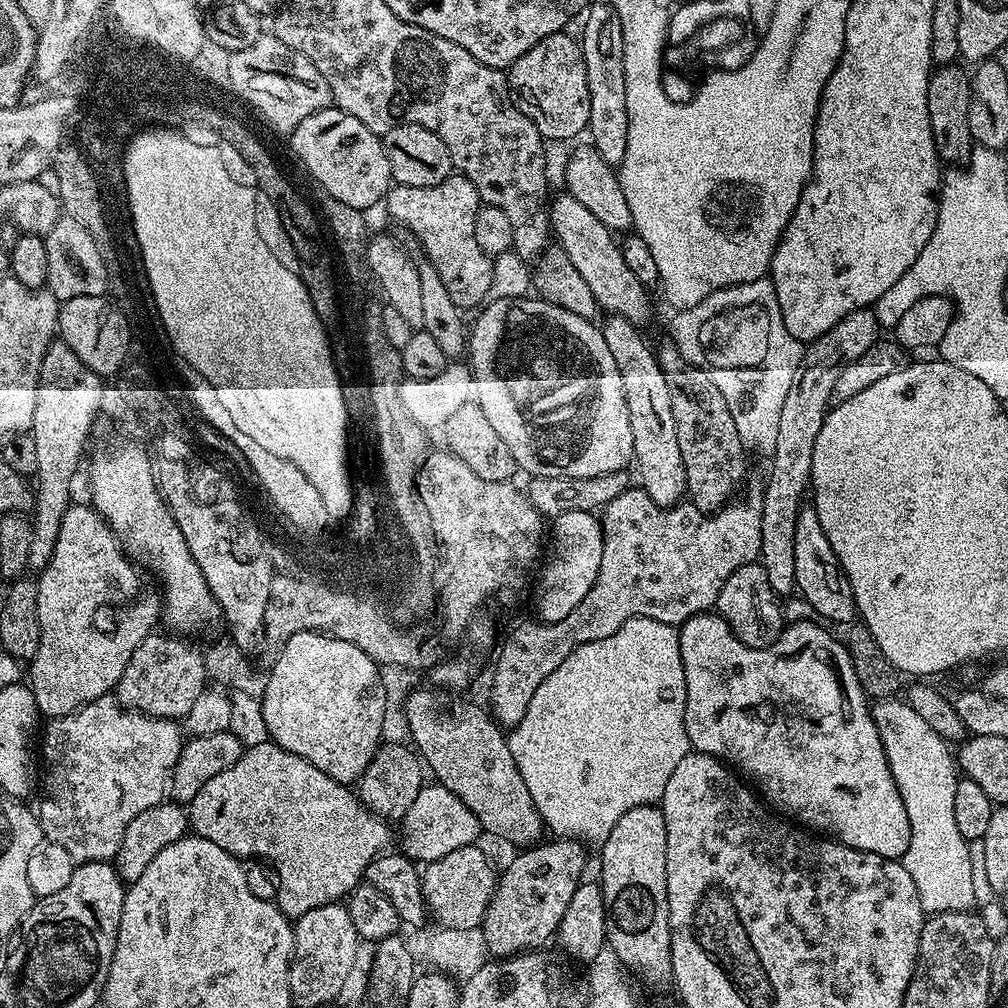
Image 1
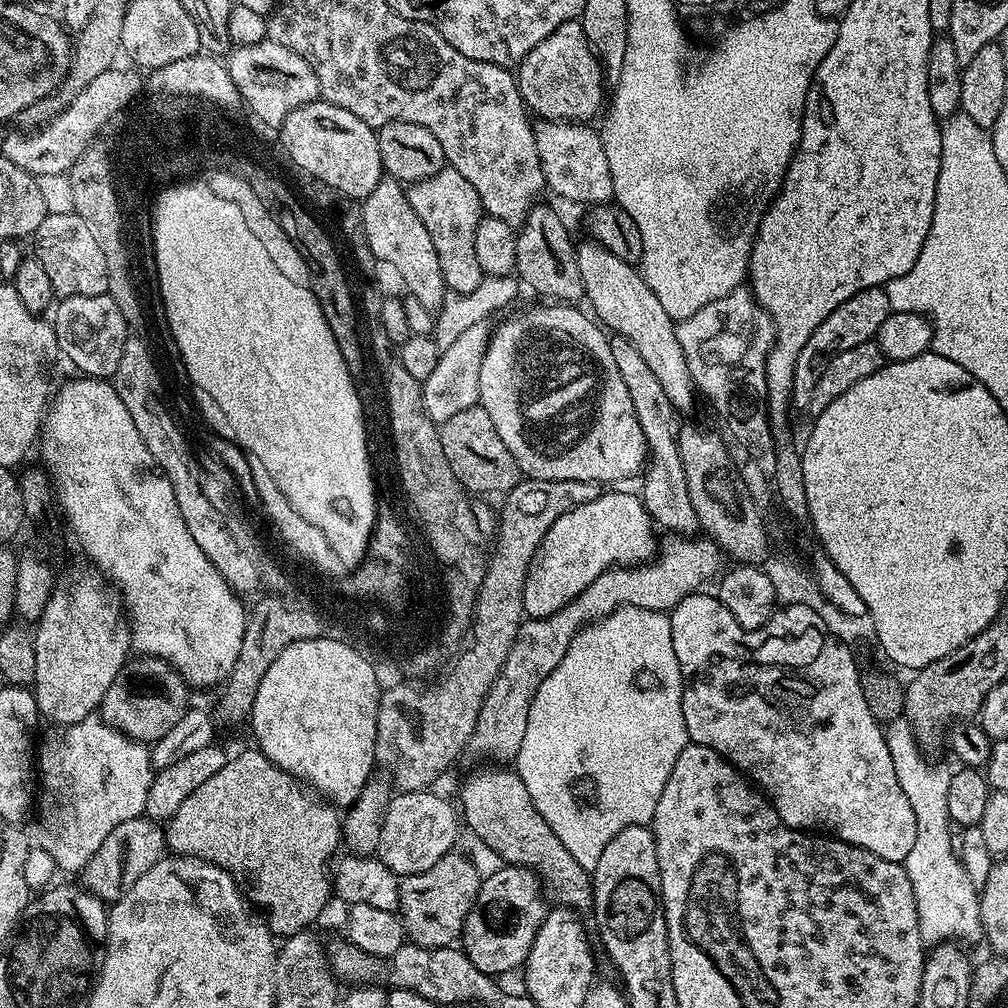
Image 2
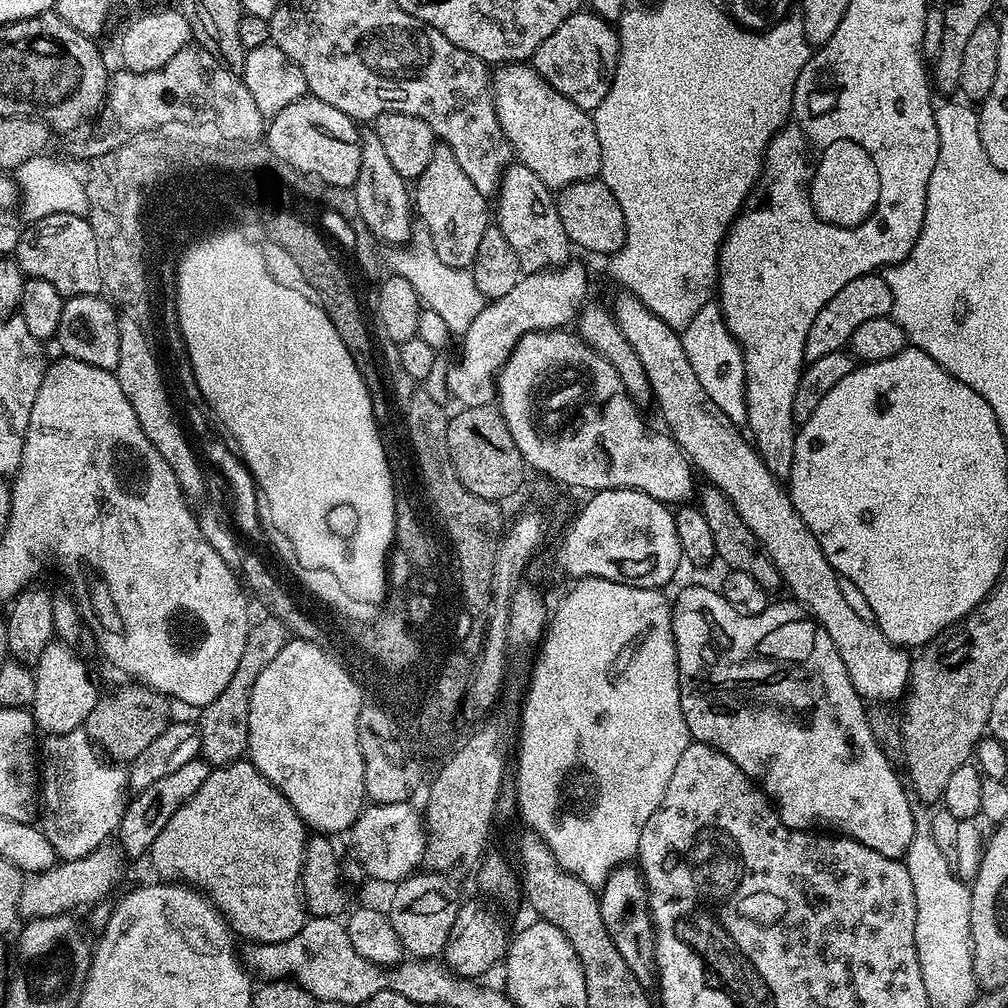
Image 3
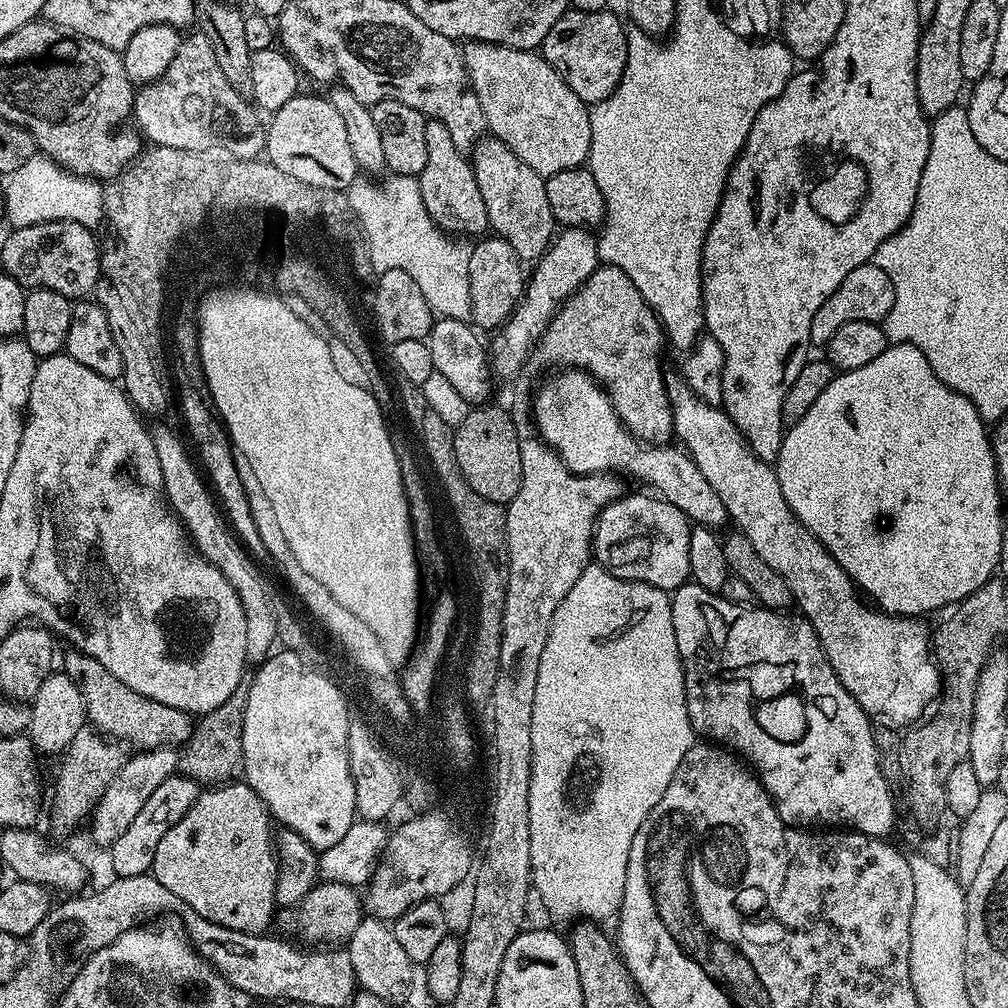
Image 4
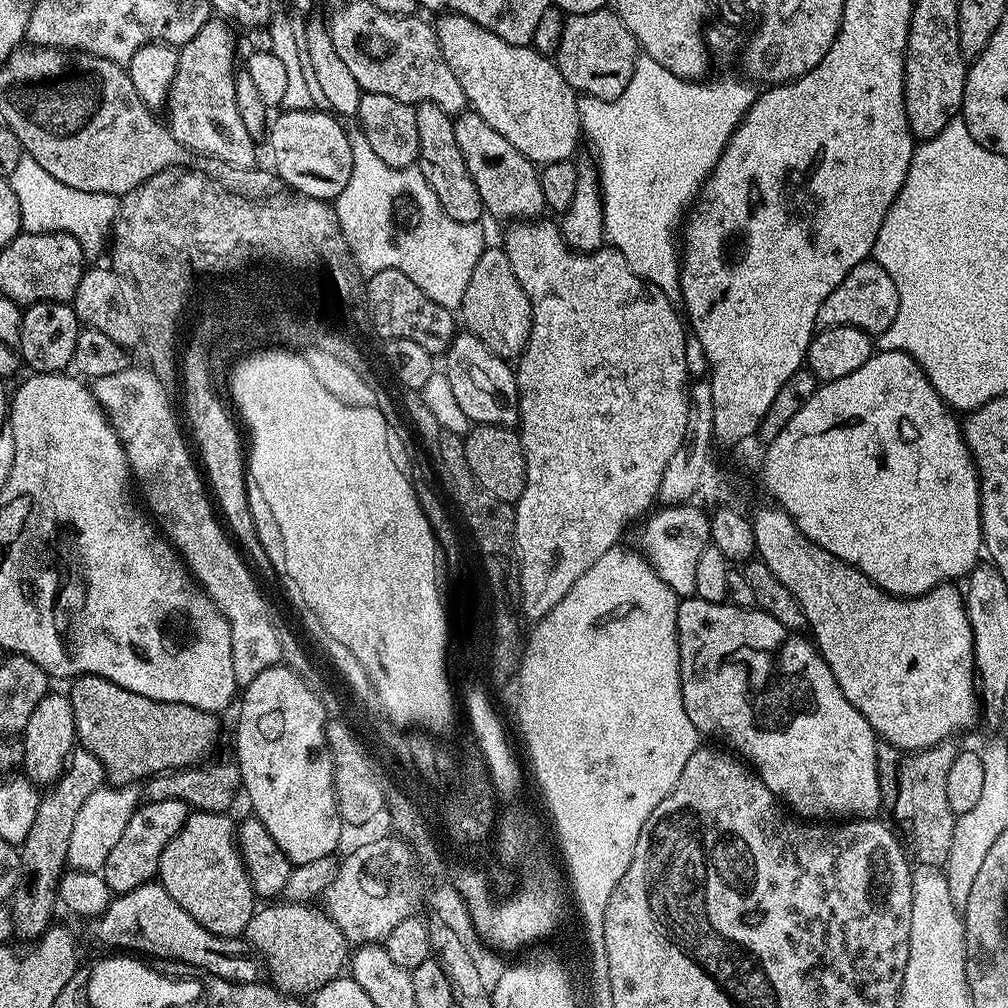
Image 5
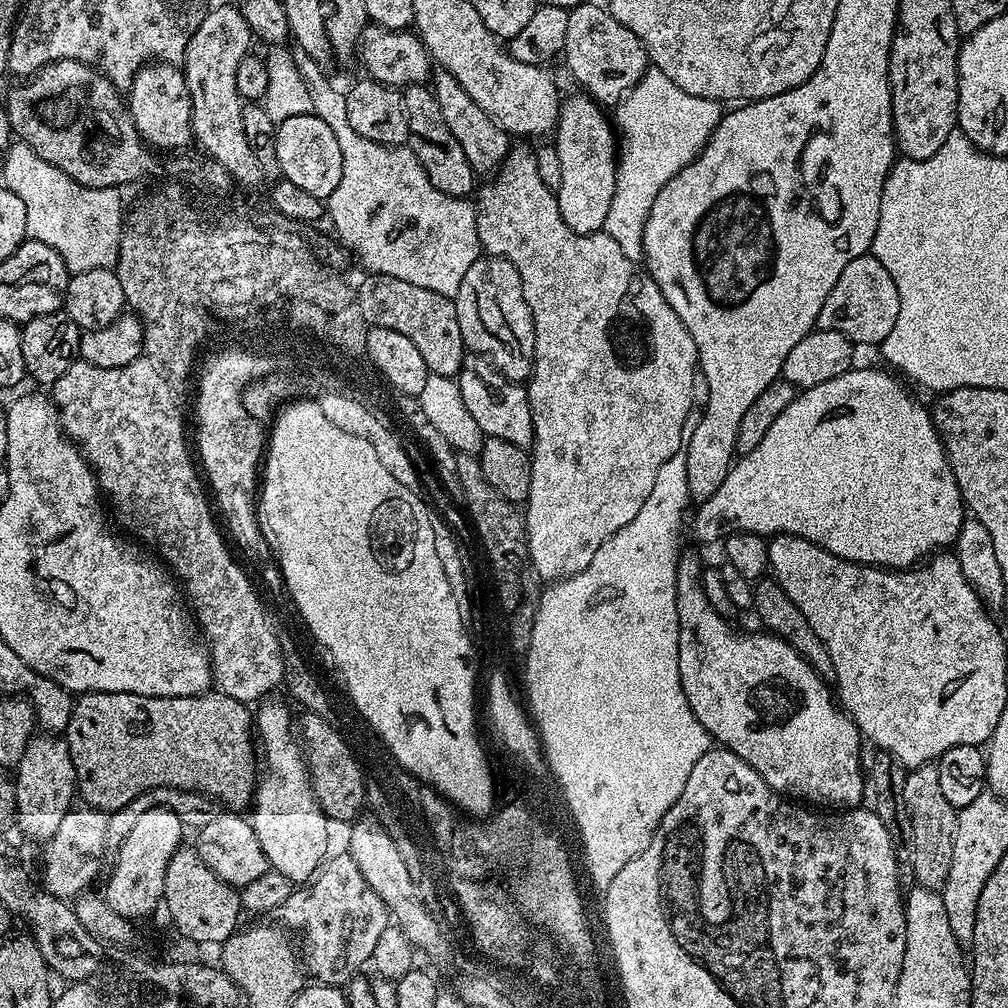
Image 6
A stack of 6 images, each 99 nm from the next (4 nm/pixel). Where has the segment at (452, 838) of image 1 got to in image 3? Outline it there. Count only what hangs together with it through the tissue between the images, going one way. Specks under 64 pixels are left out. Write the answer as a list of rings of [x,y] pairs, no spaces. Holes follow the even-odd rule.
[[[369,803],[364,811],[356,820],[350,829],[352,836],[352,848],[355,859],[364,867],[365,874],[373,880],[381,880],[384,884],[395,886],[401,880],[408,879],[417,871],[419,864],[423,865],[426,860],[426,849],[428,847],[428,838],[426,835],[426,825],[422,819],[421,813],[417,811],[411,803],[402,804],[377,804]]]

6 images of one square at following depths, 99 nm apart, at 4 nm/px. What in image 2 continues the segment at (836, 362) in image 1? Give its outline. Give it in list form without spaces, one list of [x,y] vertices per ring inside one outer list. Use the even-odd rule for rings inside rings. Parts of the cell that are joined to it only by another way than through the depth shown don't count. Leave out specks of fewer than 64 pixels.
[[[883,287],[867,288],[854,294],[854,298],[846,298],[846,302],[842,302],[842,306],[834,309],[818,326],[818,330],[814,330],[810,338],[806,338],[806,346],[802,346],[802,350],[795,353],[796,365],[792,368],[792,400],[800,407],[800,410],[807,409],[810,394],[814,394],[817,373],[812,372],[812,368],[821,367],[820,356],[831,358],[838,355],[839,352],[854,350],[854,346],[859,344],[875,341],[878,326],[886,322],[890,313],[892,313],[892,307],[887,291]]]

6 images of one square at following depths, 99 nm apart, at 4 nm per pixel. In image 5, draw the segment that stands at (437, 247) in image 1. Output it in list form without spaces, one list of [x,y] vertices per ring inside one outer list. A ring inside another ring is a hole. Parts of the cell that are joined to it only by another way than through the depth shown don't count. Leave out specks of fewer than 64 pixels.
[[[434,102],[417,104],[415,110],[420,147],[418,167],[426,182],[430,182],[430,190],[438,194],[438,202],[442,202],[446,214],[450,214],[454,222],[479,221],[485,215],[484,203],[478,194],[478,186],[474,186],[474,178],[470,178],[470,170],[466,170],[462,150],[458,150],[458,142],[454,139],[453,117],[447,116]]]

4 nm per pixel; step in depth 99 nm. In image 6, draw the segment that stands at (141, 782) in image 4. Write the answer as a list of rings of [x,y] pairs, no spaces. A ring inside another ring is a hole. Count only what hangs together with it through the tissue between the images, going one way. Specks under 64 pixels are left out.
[[[87,806],[73,807],[62,818],[58,830],[46,842],[48,861],[44,864],[42,885],[46,892],[67,902],[75,901],[82,892],[89,891],[104,864],[104,840],[108,834],[109,813],[97,812]],[[80,807],[80,808],[79,808]]]

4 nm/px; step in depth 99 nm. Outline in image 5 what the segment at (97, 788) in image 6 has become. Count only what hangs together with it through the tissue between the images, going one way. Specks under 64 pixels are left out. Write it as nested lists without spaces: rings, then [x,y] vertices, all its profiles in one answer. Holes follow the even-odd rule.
[[[78,676],[71,684],[72,689],[67,689],[66,695],[74,710],[74,726],[79,747],[98,758],[98,762],[104,767],[104,775],[109,785],[136,784],[157,774],[199,765],[205,758],[213,755],[212,747],[220,740],[221,717],[217,713],[198,710],[185,704],[151,700],[101,676]]]

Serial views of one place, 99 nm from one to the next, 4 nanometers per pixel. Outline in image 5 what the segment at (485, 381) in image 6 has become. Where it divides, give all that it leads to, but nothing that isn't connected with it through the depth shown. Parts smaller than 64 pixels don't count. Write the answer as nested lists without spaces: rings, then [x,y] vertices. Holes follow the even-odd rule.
[[[457,331],[442,363],[446,378],[450,378],[454,399],[473,425],[515,427],[519,423],[520,402],[513,367],[503,357],[494,355],[473,332]]]

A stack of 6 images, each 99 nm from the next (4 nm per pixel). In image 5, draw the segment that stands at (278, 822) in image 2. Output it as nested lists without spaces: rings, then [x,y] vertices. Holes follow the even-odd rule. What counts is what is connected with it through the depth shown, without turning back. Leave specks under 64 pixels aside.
[[[193,811],[182,830],[178,830],[178,834],[166,842],[166,850],[162,850],[158,883],[164,887],[166,894],[170,894],[170,898],[174,898],[174,902],[178,902],[178,906],[182,906],[182,910],[186,910],[186,914],[190,914],[190,918],[194,918],[194,922],[198,922],[198,926],[204,926],[210,934],[240,938],[258,908],[258,897],[252,890],[248,871],[240,857],[238,832],[234,824],[232,828],[230,817],[223,812]]]

